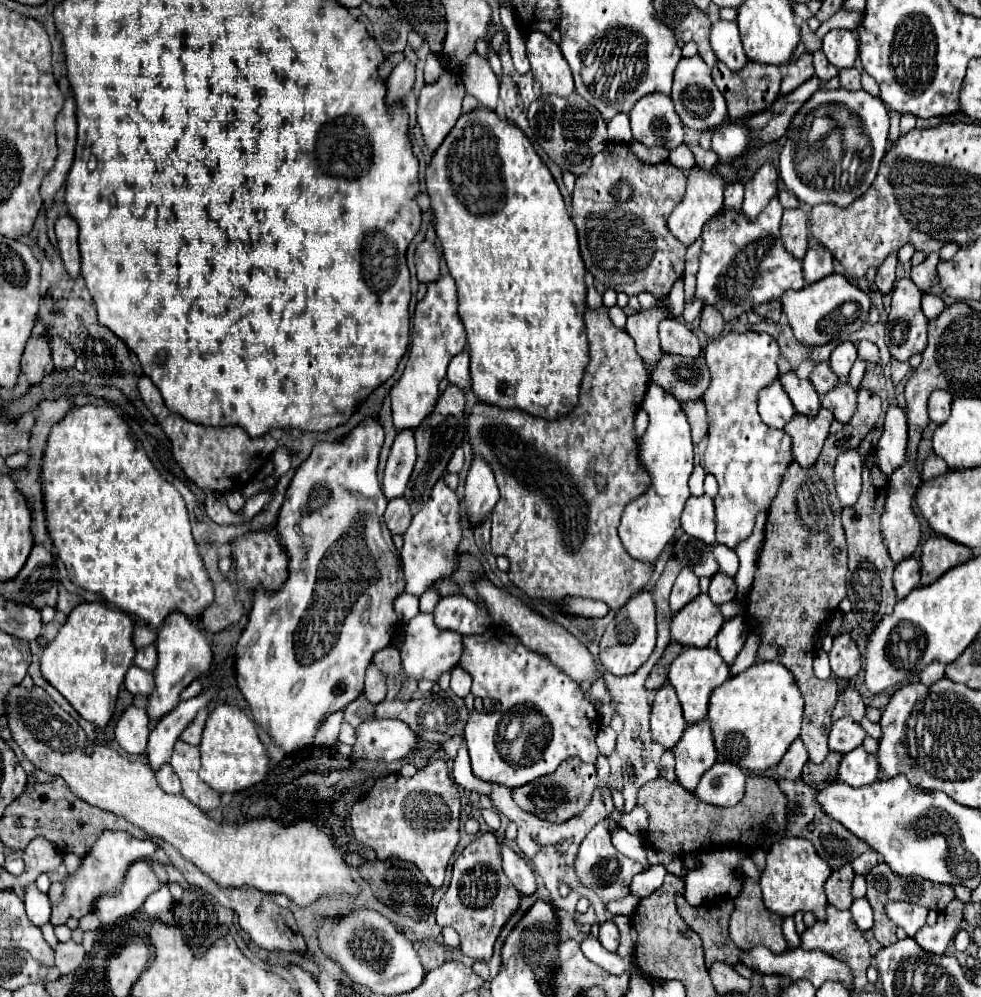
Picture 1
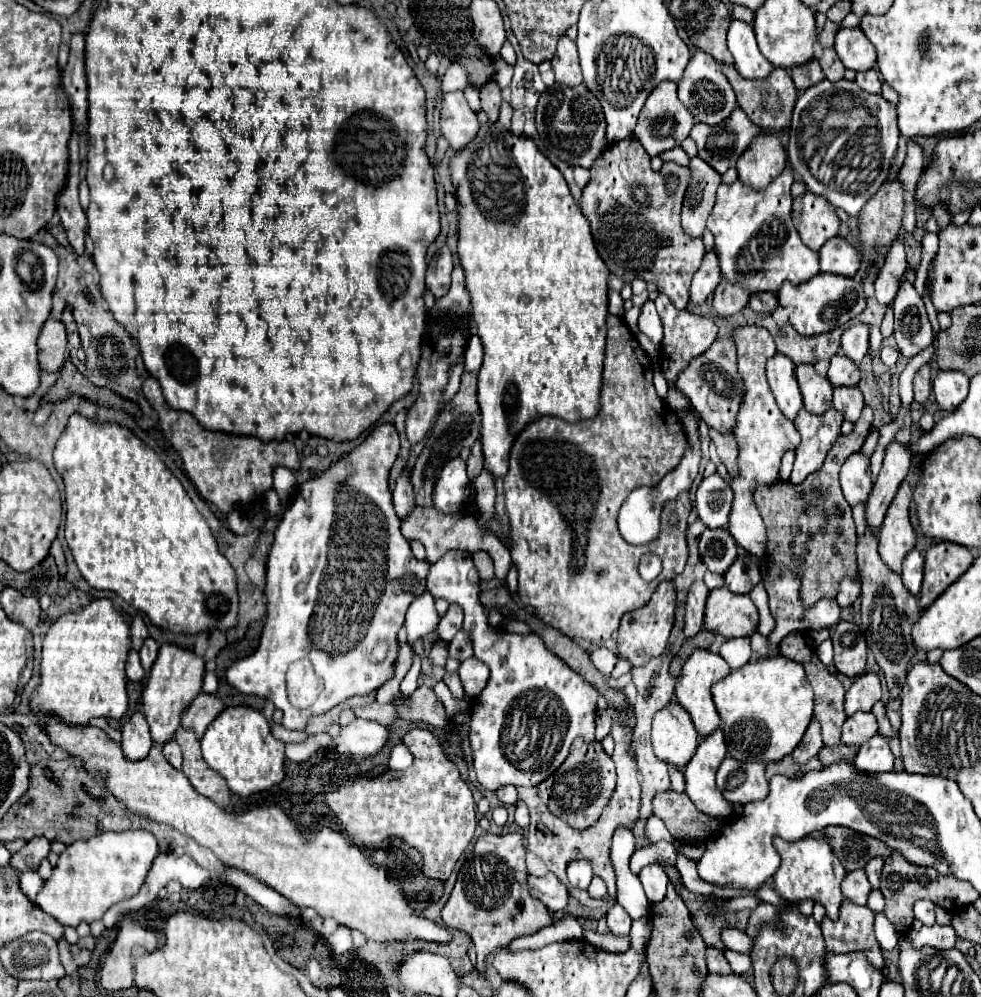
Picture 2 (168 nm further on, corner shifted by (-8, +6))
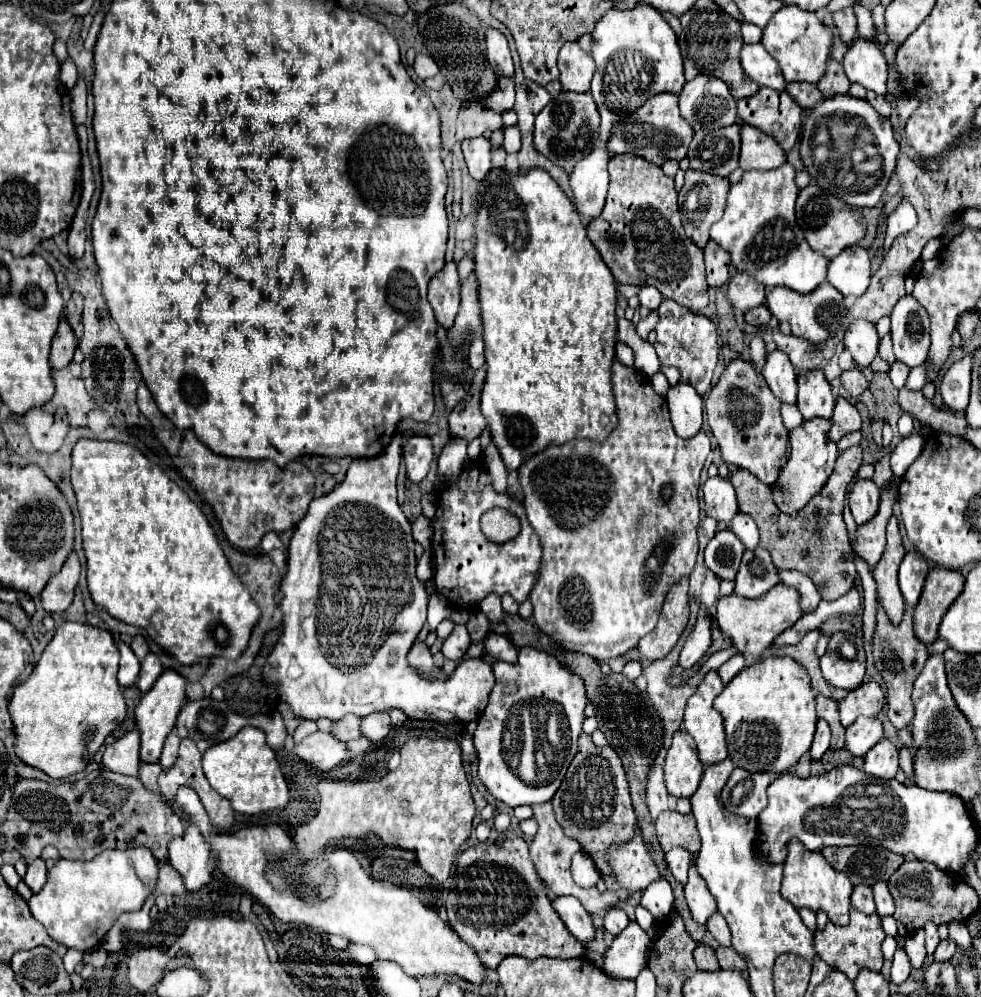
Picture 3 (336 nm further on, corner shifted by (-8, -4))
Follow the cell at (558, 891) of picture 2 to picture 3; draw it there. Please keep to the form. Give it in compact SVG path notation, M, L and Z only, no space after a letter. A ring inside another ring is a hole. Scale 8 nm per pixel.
M558 896L552 902L554 910L560 914L562 922L570 930L570 934L582 942L582 946L588 946L596 938L596 928L590 918L590 914L584 910L578 898L572 896Z

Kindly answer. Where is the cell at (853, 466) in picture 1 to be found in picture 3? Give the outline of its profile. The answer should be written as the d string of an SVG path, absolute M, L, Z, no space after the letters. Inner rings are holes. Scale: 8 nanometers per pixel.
M856 480L854 490L850 494L850 512L854 516L854 522L866 524L880 506L880 488L872 480Z

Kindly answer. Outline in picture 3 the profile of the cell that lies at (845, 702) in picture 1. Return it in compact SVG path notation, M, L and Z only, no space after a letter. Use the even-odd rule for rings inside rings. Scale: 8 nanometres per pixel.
M864 682L856 690L850 690L840 702L838 712L844 726L850 726L858 716L878 716L882 710L882 688L878 682Z

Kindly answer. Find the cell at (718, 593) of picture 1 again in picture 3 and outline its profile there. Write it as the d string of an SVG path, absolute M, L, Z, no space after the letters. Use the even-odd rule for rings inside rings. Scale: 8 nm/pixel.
M760 546L744 552L740 572L736 576L736 588L734 588L738 596L758 598L778 582L780 582L778 568L770 560L770 552L766 552Z

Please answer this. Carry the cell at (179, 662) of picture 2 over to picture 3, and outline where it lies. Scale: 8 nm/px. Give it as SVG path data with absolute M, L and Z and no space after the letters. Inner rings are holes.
M164 670L164 674L156 680L154 688L150 692L146 692L140 700L140 704L136 706L136 728L140 732L140 762L144 764L152 764L158 762L162 746L166 736L170 734L170 730L176 724L176 716L182 708L182 704L186 702L186 680L174 672L174 670Z

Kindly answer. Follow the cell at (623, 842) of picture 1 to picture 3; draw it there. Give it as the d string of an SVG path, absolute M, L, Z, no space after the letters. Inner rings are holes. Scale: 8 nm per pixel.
M630 922L628 928L614 938L610 950L604 956L606 972L620 980L634 980L646 966L650 944L652 942L646 932L636 922Z

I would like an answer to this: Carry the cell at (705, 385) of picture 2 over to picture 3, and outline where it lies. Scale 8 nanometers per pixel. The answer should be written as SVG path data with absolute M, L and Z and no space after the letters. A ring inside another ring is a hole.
M732 360L724 368L720 382L706 400L706 414L724 462L754 472L768 486L774 484L780 472L778 460L788 462L788 430L780 416L780 400L770 392L766 380L754 372L752 364Z

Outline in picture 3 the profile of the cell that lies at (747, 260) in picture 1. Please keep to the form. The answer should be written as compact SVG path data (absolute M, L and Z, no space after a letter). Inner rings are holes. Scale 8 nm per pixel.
M792 164L760 172L744 172L740 182L730 186L724 216L710 228L710 238L732 254L732 266L748 272L766 288L788 286L796 292L808 294L826 280L828 258L812 250L796 222L794 202L798 188L794 184L796 170Z

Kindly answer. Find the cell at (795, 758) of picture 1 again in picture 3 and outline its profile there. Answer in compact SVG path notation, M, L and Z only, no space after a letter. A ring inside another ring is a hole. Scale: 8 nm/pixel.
M818 720L818 728L816 728L816 736L810 748L812 760L820 760L824 756L824 752L830 748L830 728L826 724L826 720Z

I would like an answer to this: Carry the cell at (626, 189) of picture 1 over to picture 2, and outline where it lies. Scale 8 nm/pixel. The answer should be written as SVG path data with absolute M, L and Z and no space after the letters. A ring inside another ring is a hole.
M622 138L622 142L612 142L600 154L596 164L590 168L590 182L586 184L580 200L582 214L588 218L592 226L592 236L596 250L608 270L630 284L634 278L642 278L646 282L654 282L658 292L666 294L676 308L686 308L688 304L688 288L694 272L700 268L704 258L704 244L700 238L690 238L680 226L680 208L684 202L684 194L690 186L690 168L678 166L674 162L664 162L662 172L654 172L650 168L650 156L646 154L644 146L638 138ZM666 174L676 174L680 178L680 188L676 194L666 194L662 178Z

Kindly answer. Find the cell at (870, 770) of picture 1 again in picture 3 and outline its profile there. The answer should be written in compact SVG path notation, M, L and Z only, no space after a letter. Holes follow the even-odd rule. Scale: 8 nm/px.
M882 738L864 756L864 772L876 778L884 778L884 780L894 778L898 772L898 748L890 740Z

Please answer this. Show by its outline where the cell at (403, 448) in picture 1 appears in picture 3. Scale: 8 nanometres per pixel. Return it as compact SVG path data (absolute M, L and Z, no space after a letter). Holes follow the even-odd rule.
M418 516L416 522L412 524L412 532L414 532L414 540L418 544L422 544L424 548L430 546L430 540L432 540L432 524L430 524L430 520L426 520L424 516Z

